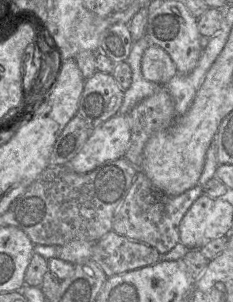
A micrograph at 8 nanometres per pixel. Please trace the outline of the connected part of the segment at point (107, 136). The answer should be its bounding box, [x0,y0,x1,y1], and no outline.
[67,114,130,174]

